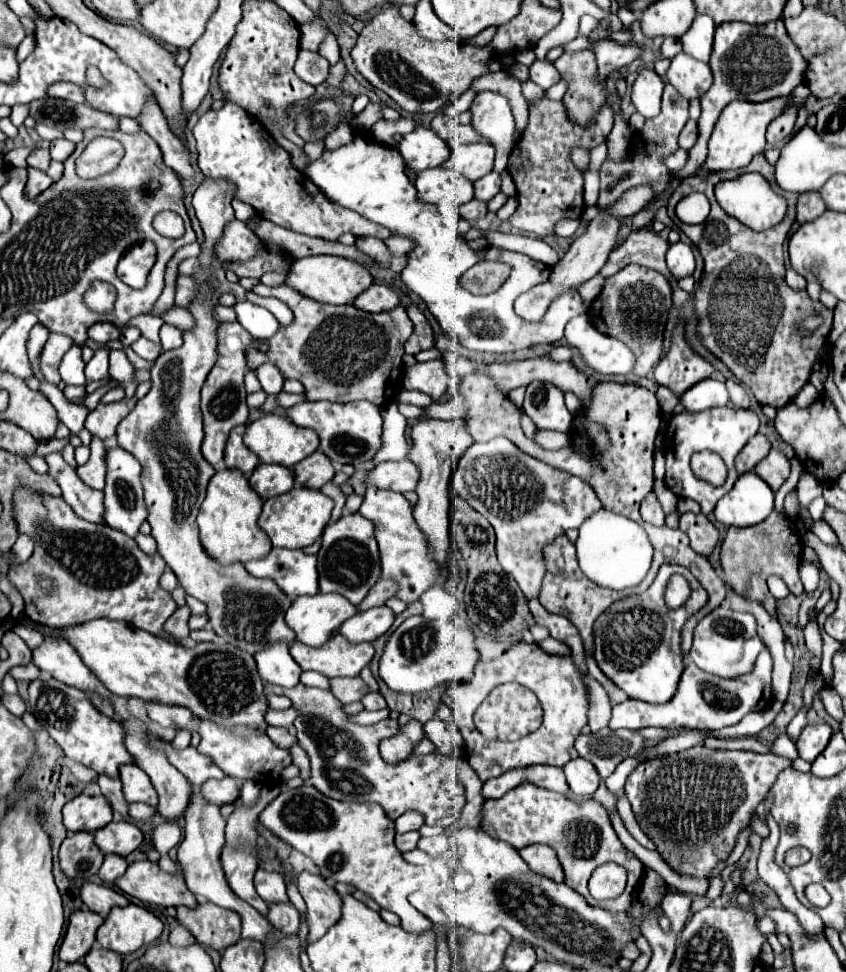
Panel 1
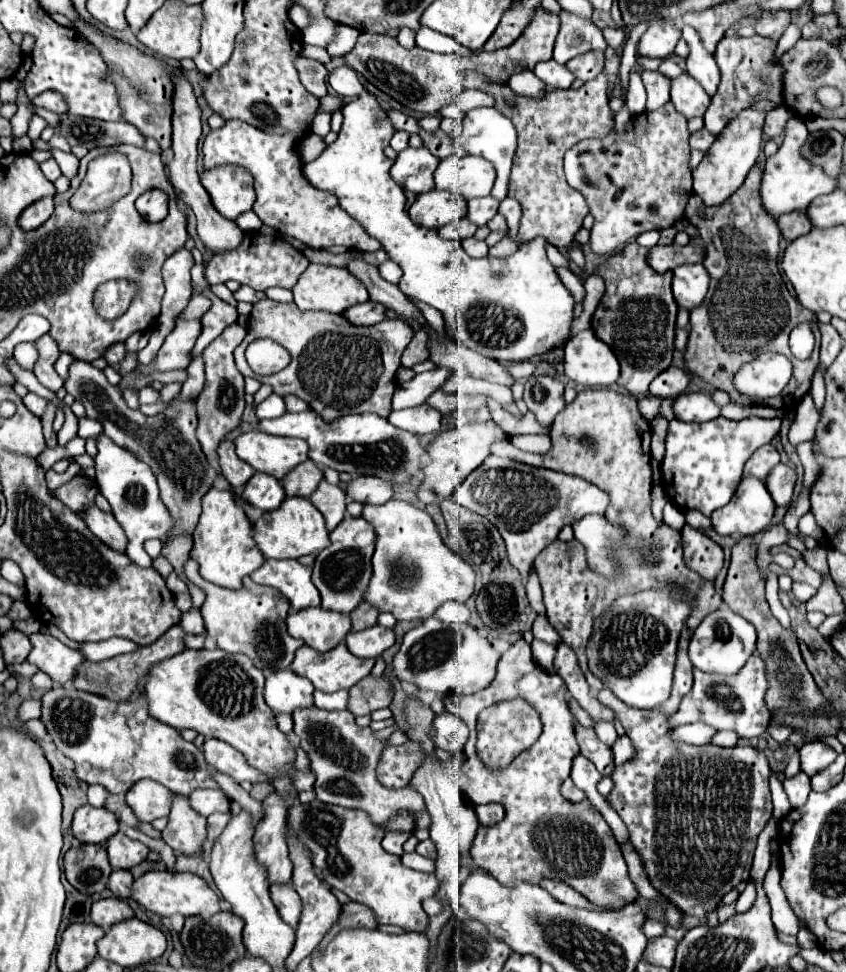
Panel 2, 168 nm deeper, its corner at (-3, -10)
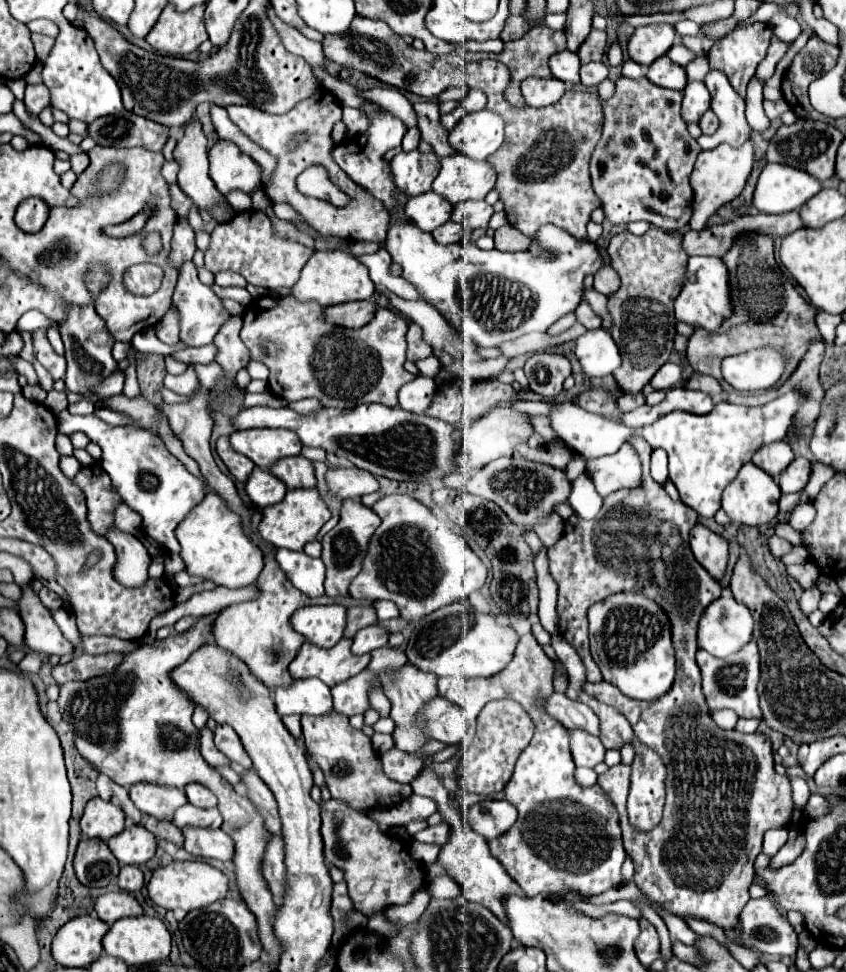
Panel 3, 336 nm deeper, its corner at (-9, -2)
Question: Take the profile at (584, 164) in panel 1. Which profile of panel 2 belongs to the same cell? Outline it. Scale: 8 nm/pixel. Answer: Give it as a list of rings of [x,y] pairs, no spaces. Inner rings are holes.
[[[673,102],[665,104],[659,110],[643,112],[633,116],[625,128],[623,136],[615,136],[613,132],[601,140],[583,140],[575,144],[565,154],[565,178],[567,182],[585,194],[589,202],[589,210],[595,216],[595,224],[591,228],[589,246],[597,256],[613,256],[623,248],[631,238],[647,232],[661,230],[671,226],[679,216],[683,216],[687,198],[691,196],[691,170],[687,168],[689,160],[689,130],[687,118],[677,114]]]

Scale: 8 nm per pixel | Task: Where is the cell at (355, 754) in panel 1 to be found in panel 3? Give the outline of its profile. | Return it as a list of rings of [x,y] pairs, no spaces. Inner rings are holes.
[[[331,712],[327,716],[303,716],[303,738],[307,754],[319,764],[325,774],[327,788],[333,798],[347,802],[355,810],[369,810],[377,804],[395,804],[411,796],[411,786],[387,778],[379,756],[371,746],[371,738],[361,730],[351,728],[349,716]]]

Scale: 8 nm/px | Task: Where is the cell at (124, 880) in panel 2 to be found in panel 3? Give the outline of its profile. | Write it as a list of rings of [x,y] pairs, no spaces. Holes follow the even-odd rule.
[[[121,866],[119,888],[127,892],[137,892],[143,888],[143,872],[137,866]]]

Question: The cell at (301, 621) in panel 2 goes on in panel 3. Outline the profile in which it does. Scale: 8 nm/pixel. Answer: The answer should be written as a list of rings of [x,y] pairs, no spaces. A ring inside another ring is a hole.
[[[341,604],[305,606],[293,614],[291,626],[295,632],[303,634],[307,642],[319,648],[331,648],[343,638],[345,612],[347,610]]]

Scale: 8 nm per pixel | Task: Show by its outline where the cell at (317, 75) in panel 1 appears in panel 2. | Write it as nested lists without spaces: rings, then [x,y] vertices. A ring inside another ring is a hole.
[[[303,56],[297,58],[295,66],[299,70],[299,78],[301,78],[301,84],[305,86],[305,90],[317,98],[323,98],[327,94],[327,84],[325,84],[327,68],[321,62],[309,60]]]

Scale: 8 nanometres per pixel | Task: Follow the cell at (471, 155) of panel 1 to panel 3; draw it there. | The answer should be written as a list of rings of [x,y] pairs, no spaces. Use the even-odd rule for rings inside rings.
[[[455,152],[441,160],[431,190],[455,206],[465,200],[483,200],[493,190],[495,178],[495,170],[485,160],[471,160]]]

